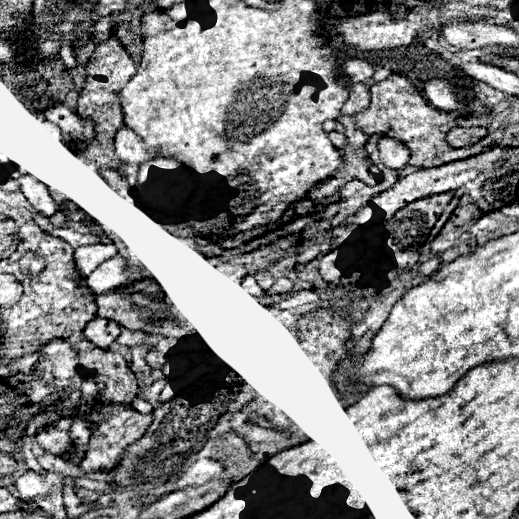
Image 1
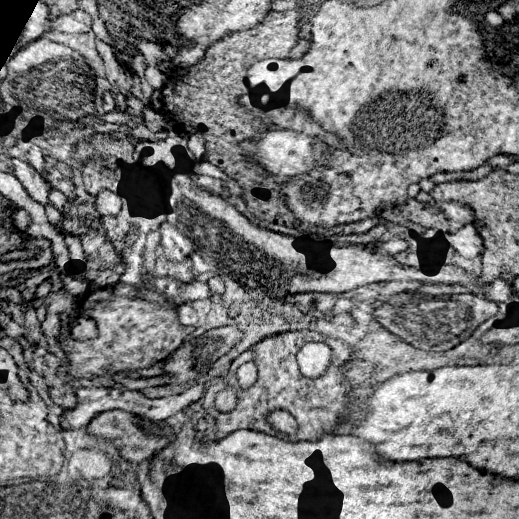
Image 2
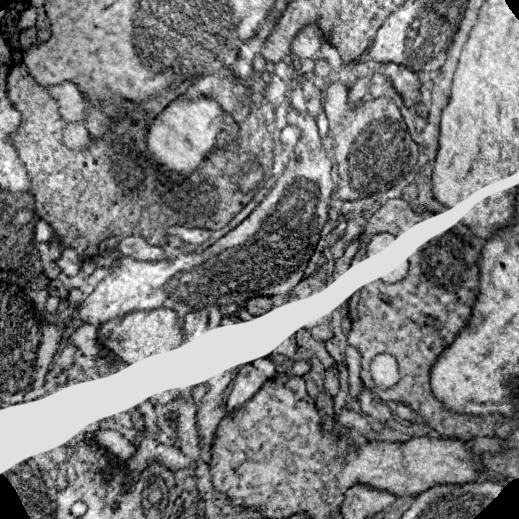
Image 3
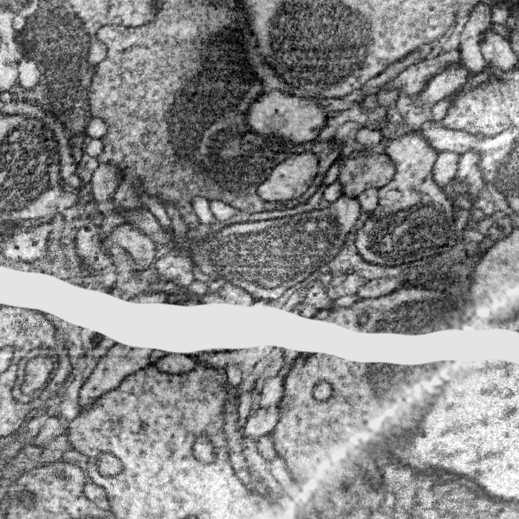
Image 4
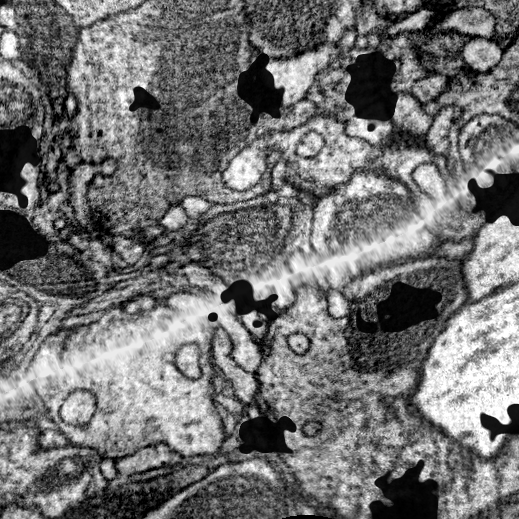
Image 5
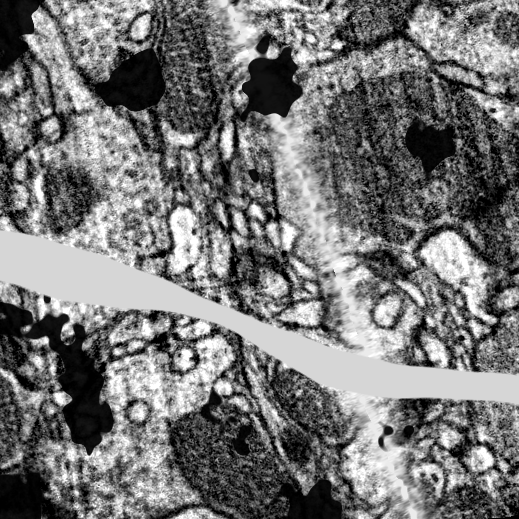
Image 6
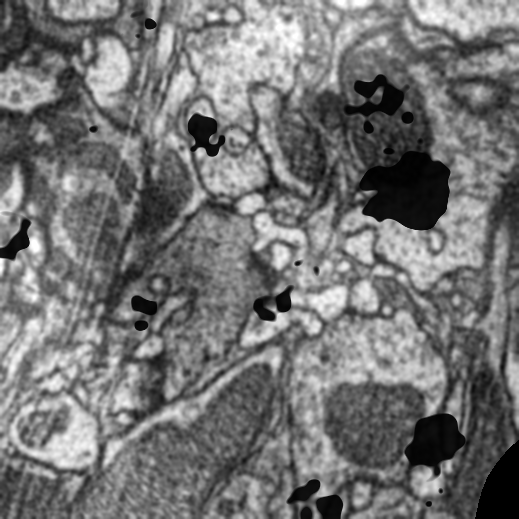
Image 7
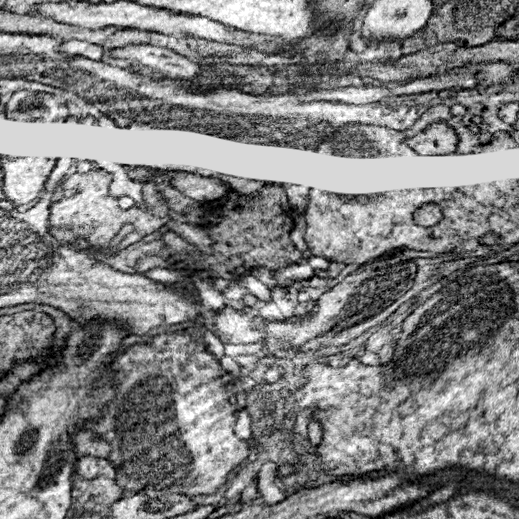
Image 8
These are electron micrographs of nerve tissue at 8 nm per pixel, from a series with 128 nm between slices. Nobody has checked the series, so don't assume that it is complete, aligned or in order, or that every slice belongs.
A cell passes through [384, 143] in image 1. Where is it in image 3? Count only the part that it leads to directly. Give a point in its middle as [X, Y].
[331, 54]

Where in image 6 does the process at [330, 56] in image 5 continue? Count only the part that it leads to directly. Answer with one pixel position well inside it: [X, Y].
[461, 268]

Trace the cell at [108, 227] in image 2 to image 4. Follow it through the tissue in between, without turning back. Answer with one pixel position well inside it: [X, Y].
[138, 244]

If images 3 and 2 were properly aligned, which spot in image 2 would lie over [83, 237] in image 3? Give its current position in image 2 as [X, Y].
[178, 111]

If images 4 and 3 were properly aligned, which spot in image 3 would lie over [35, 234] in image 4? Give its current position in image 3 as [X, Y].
[58, 365]

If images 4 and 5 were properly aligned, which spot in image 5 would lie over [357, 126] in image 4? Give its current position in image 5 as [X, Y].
[324, 100]

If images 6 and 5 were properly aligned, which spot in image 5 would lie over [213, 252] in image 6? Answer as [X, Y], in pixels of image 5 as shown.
[211, 283]

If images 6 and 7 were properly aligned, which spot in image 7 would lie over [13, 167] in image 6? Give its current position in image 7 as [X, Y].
[402, 484]

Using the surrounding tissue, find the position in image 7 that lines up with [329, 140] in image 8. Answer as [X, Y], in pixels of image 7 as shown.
[187, 167]

